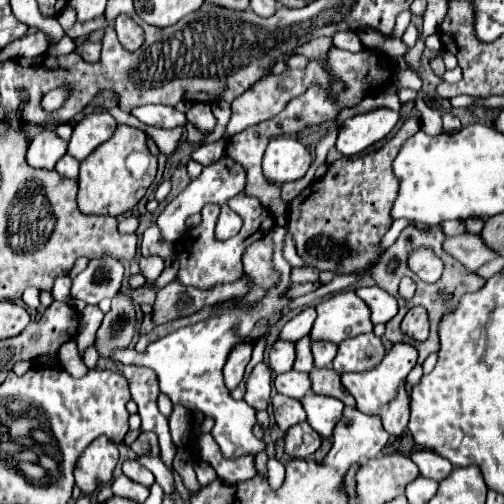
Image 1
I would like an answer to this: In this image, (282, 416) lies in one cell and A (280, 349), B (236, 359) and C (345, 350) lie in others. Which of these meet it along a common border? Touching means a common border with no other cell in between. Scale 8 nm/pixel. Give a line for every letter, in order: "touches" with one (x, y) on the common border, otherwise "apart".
A: apart
B: apart
C: apart

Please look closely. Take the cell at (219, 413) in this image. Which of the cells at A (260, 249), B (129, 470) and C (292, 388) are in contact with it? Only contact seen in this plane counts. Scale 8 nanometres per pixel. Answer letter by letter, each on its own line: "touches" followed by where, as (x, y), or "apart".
A: touches (272, 254)
B: apart
C: apart

